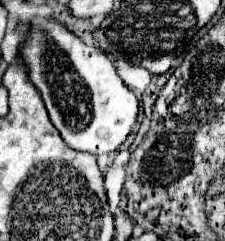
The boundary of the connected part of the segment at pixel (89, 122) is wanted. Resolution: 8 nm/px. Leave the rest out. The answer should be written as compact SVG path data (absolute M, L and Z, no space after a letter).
M35 17L31 25L31 37L21 47L21 55L29 65L29 79L41 91L49 119L63 141L71 149L95 157L117 151L137 121L137 97L125 87L109 57L97 47L85 45L61 23Z

